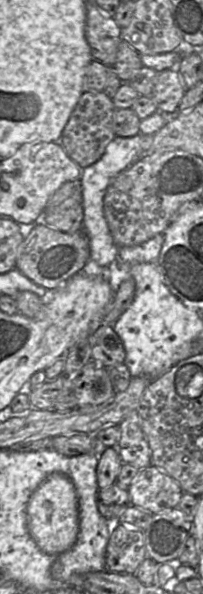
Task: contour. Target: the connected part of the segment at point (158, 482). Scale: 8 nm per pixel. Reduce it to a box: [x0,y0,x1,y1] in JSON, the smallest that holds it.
[127,465,184,514]

